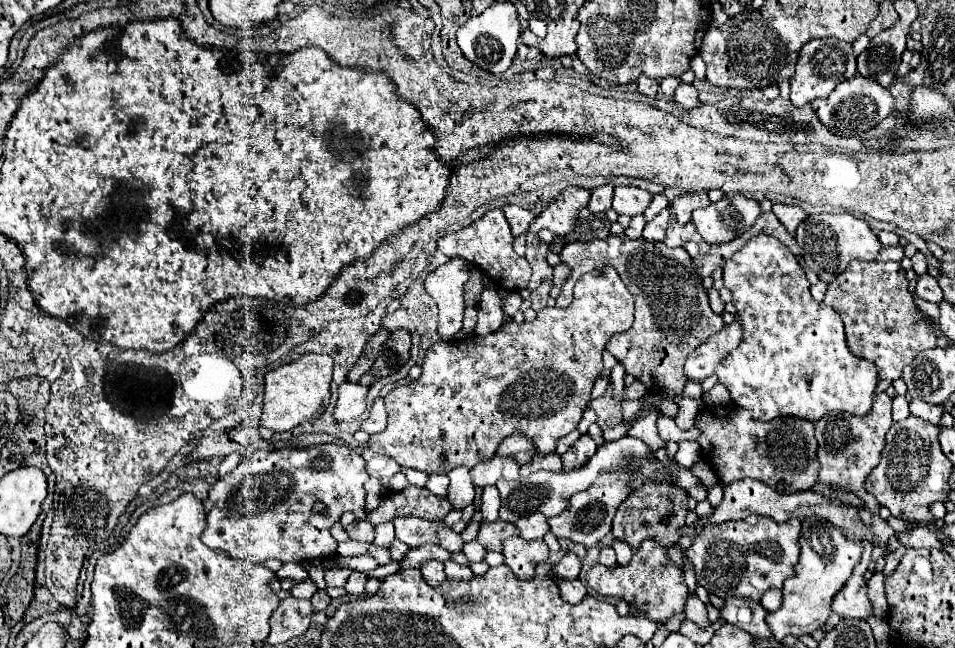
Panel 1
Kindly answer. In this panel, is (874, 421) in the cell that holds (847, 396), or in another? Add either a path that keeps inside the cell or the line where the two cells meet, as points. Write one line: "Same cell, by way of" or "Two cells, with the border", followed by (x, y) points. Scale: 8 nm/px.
Two cells, with the border (816, 423), (825, 414), (831, 412), (850, 412), (857, 416), (865, 416), (866, 413), (869, 413), (876, 394)

